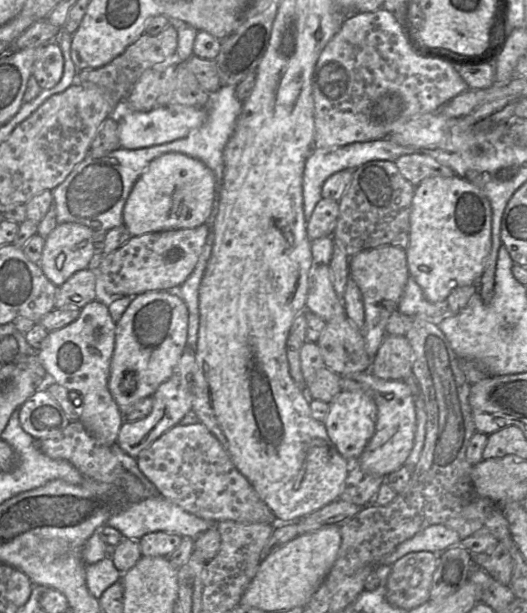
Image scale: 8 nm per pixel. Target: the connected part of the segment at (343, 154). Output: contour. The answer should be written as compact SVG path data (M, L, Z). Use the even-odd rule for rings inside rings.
M379 139L368 142L352 143L340 147L326 149L316 149L309 155L305 162L305 168L302 179L302 199L303 215L305 225L308 223L317 203L322 199L321 190L324 182L340 171L355 171L358 167L370 161L391 161L395 162L403 155L415 153L415 150L398 145L389 139Z

